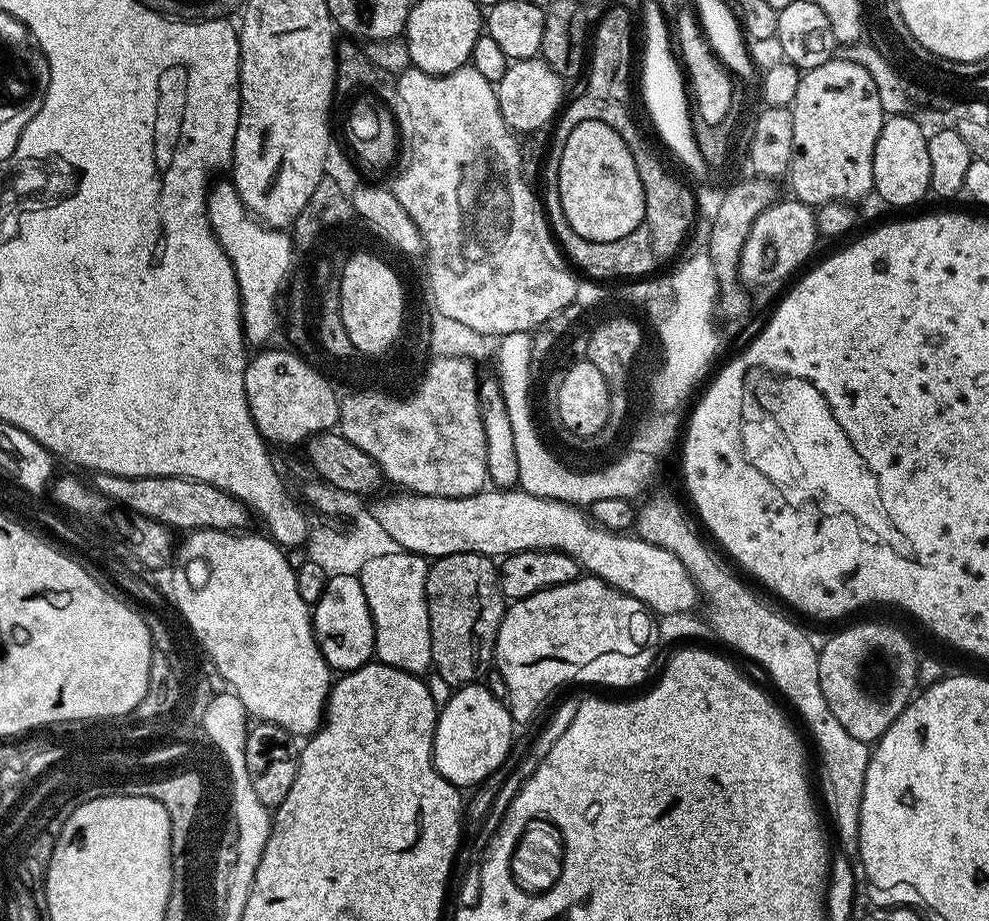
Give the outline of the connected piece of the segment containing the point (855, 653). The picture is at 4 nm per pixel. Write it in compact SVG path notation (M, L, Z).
M856 624L853 628L844 628L834 633L825 642L824 648L822 644L818 655L818 678L822 694L826 694L830 710L834 710L834 718L838 718L842 727L863 744L871 745L879 740L881 734L892 725L894 718L898 718L912 697L917 695L920 666L918 653L911 638L892 624Z

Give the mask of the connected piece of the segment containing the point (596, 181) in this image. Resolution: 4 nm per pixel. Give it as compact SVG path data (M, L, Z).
M587 120L574 126L574 130L570 130L570 138L566 138L566 147L562 150L562 162L554 173L558 176L558 194L562 198L566 222L574 226L576 237L592 239L594 242L611 242L625 238L626 234L645 223L642 178L638 178L638 170L626 142L610 126L606 126L606 122Z

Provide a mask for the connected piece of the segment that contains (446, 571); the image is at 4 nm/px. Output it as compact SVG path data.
M473 552L435 557L428 566L426 602L430 618L432 668L435 675L454 686L477 683L493 667L496 639L506 607L504 596L500 593L500 578L493 557Z

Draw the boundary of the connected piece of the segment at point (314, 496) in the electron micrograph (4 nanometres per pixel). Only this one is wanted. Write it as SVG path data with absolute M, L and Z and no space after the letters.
M321 480L314 481L314 484L308 485L304 490L305 500L312 504L313 508L326 514L334 514L342 516L346 513L357 512L356 520L360 523L361 530L365 533L364 536L342 536L334 535L332 531L320 528L313 529L309 533L309 538L306 542L307 559L317 563L330 576L351 575L357 576L360 573L362 566L366 562L370 562L371 558L380 558L385 554L392 554L399 551L397 543L390 538L390 534L378 524L378 520L374 518L371 509L366 507L363 497L352 494L350 491L340 490Z

